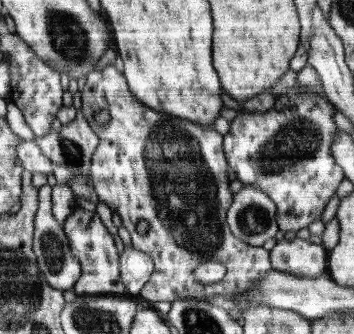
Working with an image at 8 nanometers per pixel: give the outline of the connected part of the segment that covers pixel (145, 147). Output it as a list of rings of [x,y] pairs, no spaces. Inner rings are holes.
[[[111,65],[107,66],[99,75],[90,75],[87,78],[85,88],[82,91],[82,112],[87,120],[93,132],[99,137],[99,144],[95,149],[92,156],[92,162],[90,169],[87,171],[89,173],[88,180],[90,184],[94,187],[95,193],[98,194],[98,198],[106,202],[109,208],[113,212],[119,214],[122,219],[122,225],[130,232],[132,238],[132,246],[138,251],[143,251],[148,254],[153,259],[153,272],[149,280],[145,283],[143,290],[140,294],[152,304],[156,302],[173,302],[179,300],[179,298],[195,297],[197,299],[215,296],[215,294],[222,294],[227,299],[235,300],[235,297],[239,297],[239,293],[251,285],[257,283],[259,277],[267,275],[269,269],[271,269],[271,261],[269,261],[269,250],[264,247],[251,246],[232,234],[231,230],[226,223],[226,216],[228,208],[231,206],[233,192],[230,188],[230,182],[227,173],[227,159],[225,159],[225,153],[223,152],[223,138],[224,136],[217,132],[214,127],[211,126],[199,126],[194,123],[188,122],[187,120],[182,120],[176,118],[174,115],[162,114],[158,111],[152,110],[150,107],[144,106],[142,102],[134,97],[134,93],[130,91],[129,84],[126,82],[125,75],[121,72],[119,66]],[[101,110],[108,110],[109,115],[111,115],[111,122],[106,126],[99,126],[94,120],[93,116]],[[140,220],[146,220],[149,223],[149,230],[145,235],[139,234],[137,231],[137,224]],[[205,261],[221,262],[226,267],[226,273],[223,279],[217,283],[213,284],[203,284],[195,280],[194,269],[198,264]]]

